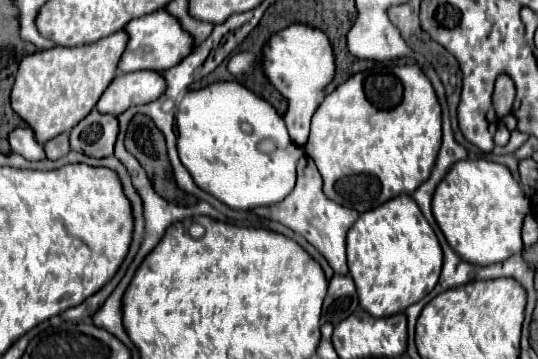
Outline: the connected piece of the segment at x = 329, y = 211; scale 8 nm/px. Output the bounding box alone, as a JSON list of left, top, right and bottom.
[255,155,359,275]

